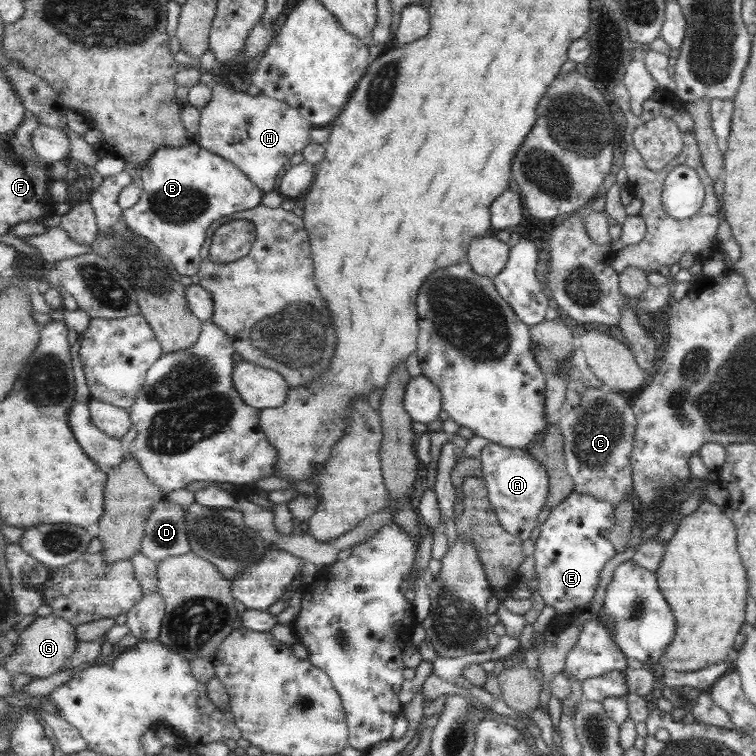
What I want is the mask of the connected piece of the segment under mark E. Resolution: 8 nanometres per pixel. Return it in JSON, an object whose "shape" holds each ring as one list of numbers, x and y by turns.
{"shape":[[575,491,551,508,544,522,538,525,539,535,534,540,532,555,535,560,534,578,542,601,555,610,549,626,557,632,573,624,593,598,599,571,616,553,607,540,613,525,613,506]]}

